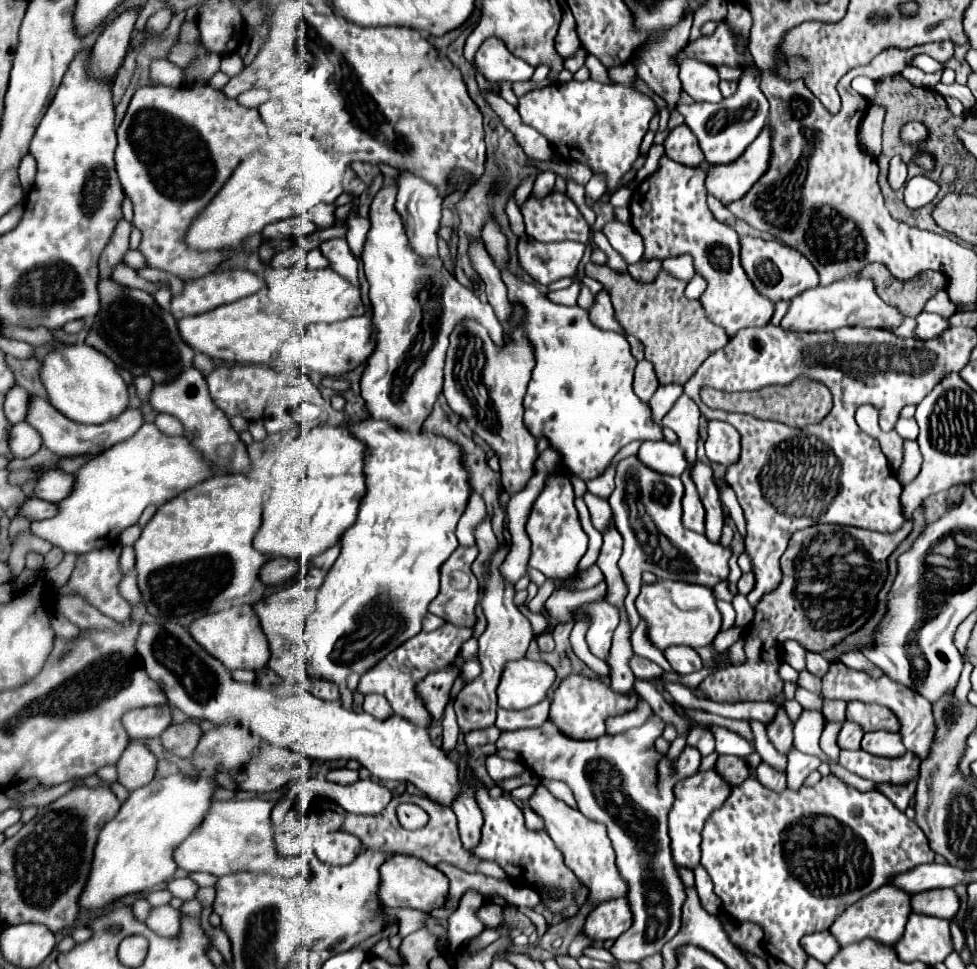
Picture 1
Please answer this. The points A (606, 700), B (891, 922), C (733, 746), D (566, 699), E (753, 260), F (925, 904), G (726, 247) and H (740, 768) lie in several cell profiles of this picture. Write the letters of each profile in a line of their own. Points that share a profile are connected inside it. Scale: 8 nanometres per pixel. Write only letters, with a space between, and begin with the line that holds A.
A D
B
C
E
F
G
H

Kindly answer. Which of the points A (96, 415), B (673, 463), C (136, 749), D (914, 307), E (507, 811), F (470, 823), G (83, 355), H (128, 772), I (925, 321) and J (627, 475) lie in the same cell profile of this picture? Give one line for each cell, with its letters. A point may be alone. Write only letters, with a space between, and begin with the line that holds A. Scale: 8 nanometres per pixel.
A G
B
C H
D
E
F
I
J

